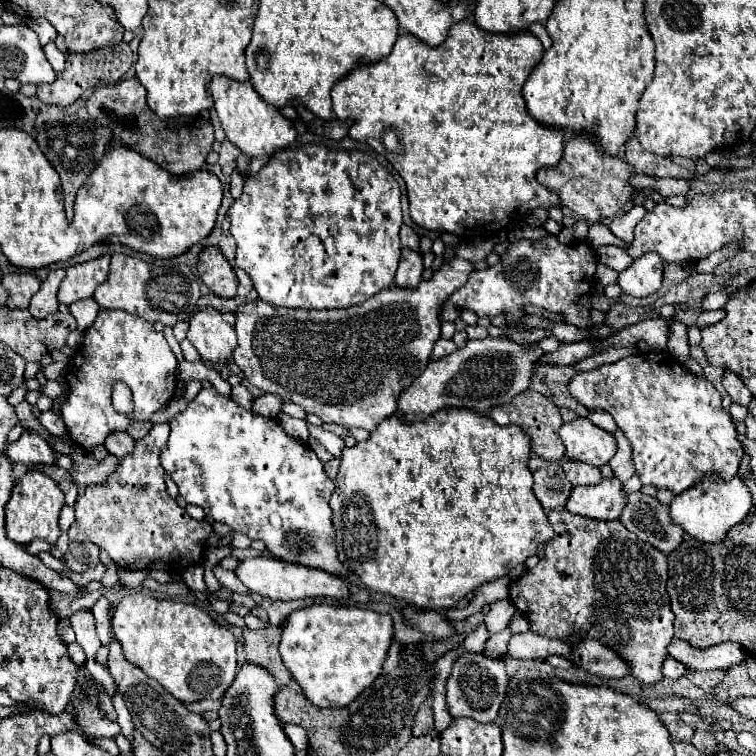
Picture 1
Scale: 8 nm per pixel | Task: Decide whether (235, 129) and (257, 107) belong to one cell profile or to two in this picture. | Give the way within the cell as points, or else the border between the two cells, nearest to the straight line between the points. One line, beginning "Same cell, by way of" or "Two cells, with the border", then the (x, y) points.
Same cell, by way of (243, 106)

